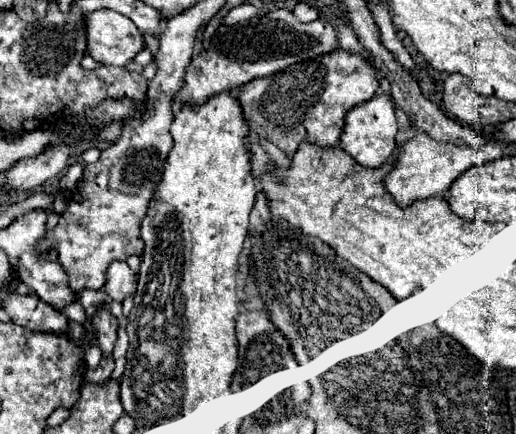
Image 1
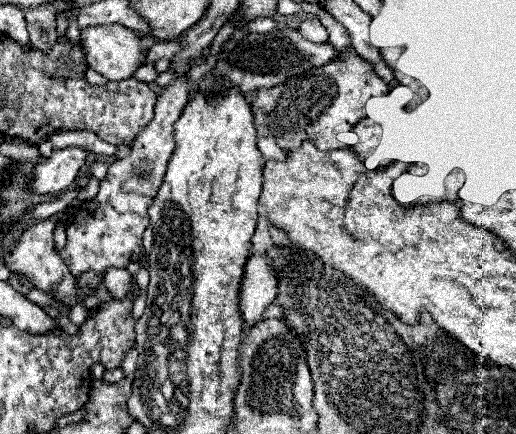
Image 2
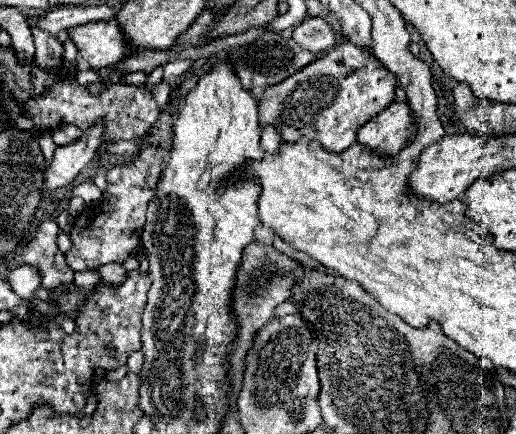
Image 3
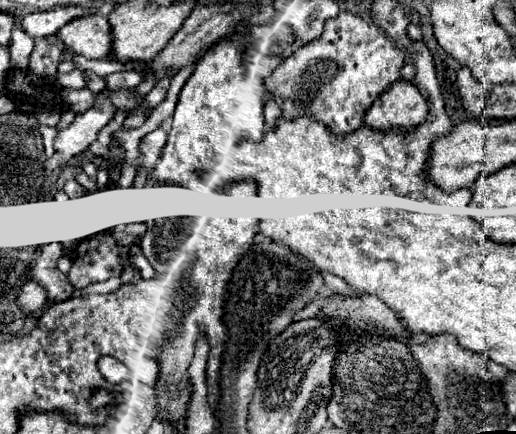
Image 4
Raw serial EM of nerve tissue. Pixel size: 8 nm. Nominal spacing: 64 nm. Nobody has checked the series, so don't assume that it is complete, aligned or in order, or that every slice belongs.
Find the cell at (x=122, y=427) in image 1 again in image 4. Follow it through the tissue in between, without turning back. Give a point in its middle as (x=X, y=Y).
(x=155, y=432)

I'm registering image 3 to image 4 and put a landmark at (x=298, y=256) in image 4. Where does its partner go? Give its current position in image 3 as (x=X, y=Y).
(x=295, y=248)

